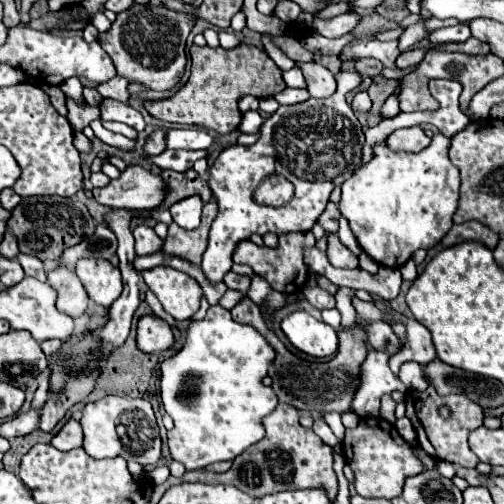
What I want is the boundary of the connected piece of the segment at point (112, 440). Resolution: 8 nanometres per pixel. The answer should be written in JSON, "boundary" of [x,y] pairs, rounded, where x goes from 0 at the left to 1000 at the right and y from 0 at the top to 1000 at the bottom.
{"boundary":[[[214,784],[190,800],[175,800],[163,815],[167,851],[167,895],[187,911],[246,907],[250,915],[270,915],[282,927],[310,923],[317,911],[317,859],[310,827],[294,792],[230,788]]]}

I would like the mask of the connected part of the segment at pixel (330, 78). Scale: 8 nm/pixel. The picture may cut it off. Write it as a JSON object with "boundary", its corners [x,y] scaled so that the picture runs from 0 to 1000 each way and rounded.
{"boundary":[[[627,121],[587,125],[587,129],[599,137],[599,145],[603,145],[607,161],[611,161],[611,185],[615,185],[619,192],[643,196],[643,192],[655,192],[655,188],[667,181],[663,149],[659,149],[643,129],[635,129],[635,125],[627,125]]]}

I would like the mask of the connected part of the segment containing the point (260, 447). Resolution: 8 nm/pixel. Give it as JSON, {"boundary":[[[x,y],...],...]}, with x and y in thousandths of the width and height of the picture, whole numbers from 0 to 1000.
{"boundary":[[[556,800],[544,812],[544,819],[524,827],[520,843],[528,851],[528,867],[508,883],[500,883],[496,891],[488,891],[484,899],[476,899],[464,911],[456,935],[448,938],[421,938],[413,931],[369,935],[361,942],[361,954],[397,954],[417,962],[452,958],[452,962],[468,962],[472,970],[480,970],[500,986],[520,986],[567,970],[607,970],[607,966],[647,970],[651,986],[663,994],[671,978],[671,950],[659,931],[663,919],[659,891],[643,883],[639,871],[619,851],[603,851],[591,839],[591,815],[575,804]]]}

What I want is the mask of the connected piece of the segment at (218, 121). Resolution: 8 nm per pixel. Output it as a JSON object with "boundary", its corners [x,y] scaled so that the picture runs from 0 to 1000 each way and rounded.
{"boundary":[[[472,89],[468,97],[440,97],[440,93],[377,93],[381,113],[381,145],[369,169],[361,169],[341,192],[321,200],[286,200],[290,220],[321,240],[333,244],[361,244],[361,248],[401,248],[429,264],[456,264],[464,260],[476,240],[480,224],[472,220],[472,196],[484,188],[500,188],[508,196],[544,192],[556,185],[567,165],[560,141],[548,125],[512,93],[504,89]]]}

